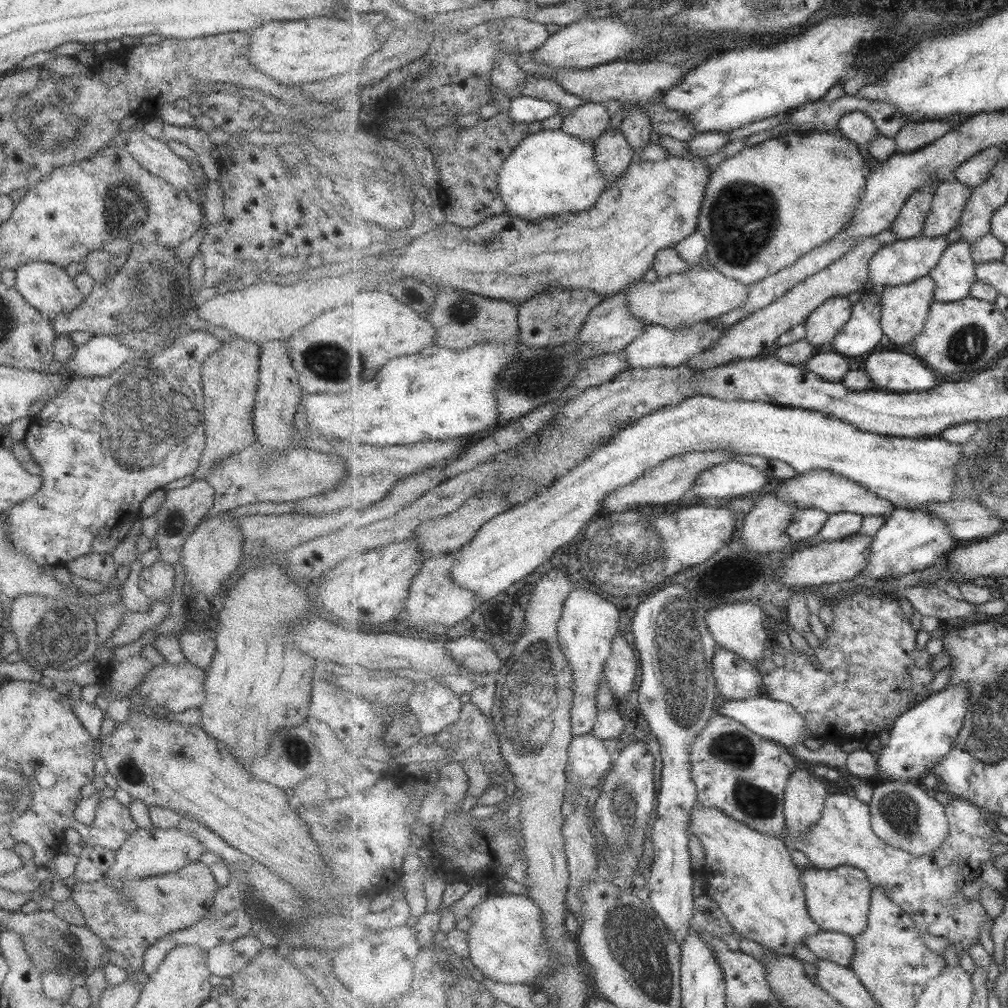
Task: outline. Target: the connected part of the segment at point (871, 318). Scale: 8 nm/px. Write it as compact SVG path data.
M874 289L871 294L863 294L862 298L854 303L849 323L841 328L837 338L831 342L833 350L847 354L848 358L864 358L877 349L885 336L881 323L883 307L879 289Z

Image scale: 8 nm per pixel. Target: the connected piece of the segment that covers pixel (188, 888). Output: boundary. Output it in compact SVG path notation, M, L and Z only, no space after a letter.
M197 861L175 872L142 879L104 876L97 882L75 882L69 891L83 915L84 926L101 938L108 950L121 954L137 975L142 974L142 956L146 948L158 938L192 925L211 912L216 889L210 868Z

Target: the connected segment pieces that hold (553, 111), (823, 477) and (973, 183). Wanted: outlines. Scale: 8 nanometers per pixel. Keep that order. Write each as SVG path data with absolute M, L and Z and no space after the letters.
M527 96L514 98L506 107L509 109L509 116L524 123L537 122L537 120L543 122L559 113L557 104Z
M833 471L801 473L788 481L775 482L773 491L778 494L778 497L790 503L797 503L799 508L821 509L829 515L851 512L861 517L882 517L883 515L891 515L897 509L890 500L876 495L862 484Z
M998 146L986 148L961 164L954 174L954 179L969 188L977 188L989 180L998 160L1003 157L1006 157L1006 154Z

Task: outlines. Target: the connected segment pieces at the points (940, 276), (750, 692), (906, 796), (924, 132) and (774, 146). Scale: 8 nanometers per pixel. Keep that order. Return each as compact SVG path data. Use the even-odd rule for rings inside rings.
M962 239L951 243L943 252L937 266L931 269L930 275L933 280L936 280L935 300L937 302L955 302L971 296L972 286L977 282L972 244Z
M719 644L715 657L713 671L720 699L743 700L763 695L764 677L744 657Z
M889 780L873 790L871 800L872 827L876 835L897 848L905 849L913 856L925 856L935 852L938 848L941 848L941 845L949 836L949 817L946 813L946 806L943 806L939 800L935 800L935 797L929 796L927 790L919 788L916 782Z
M911 121L907 123L895 138L895 153L916 152L920 148L925 148L933 141L943 138L948 132L955 127L963 124L963 122L939 121Z
M792 129L783 135L779 135L773 139L767 139L762 143L757 143L751 146L745 146L744 149L734 157L726 158L723 162L715 167L715 171L711 174L711 181L709 181L706 190L704 207L701 211L700 223L698 230L700 230L706 237L708 242L707 258L709 266L717 268L717 270L724 273L729 278L741 281L743 284L753 284L761 282L764 278L777 274L782 268L793 266L802 256L808 252L815 250L823 243L837 237L840 232L848 225L848 222L853 218L854 212L860 203L861 197L864 195L865 189L868 186L868 170L865 169L864 162L867 156L859 153L857 145L850 139L841 139L829 134L825 131L806 130L806 129Z

